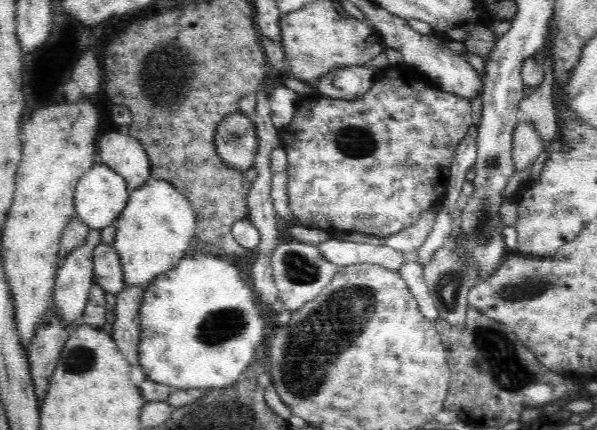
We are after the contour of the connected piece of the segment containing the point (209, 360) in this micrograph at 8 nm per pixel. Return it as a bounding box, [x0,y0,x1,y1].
[139,248,273,391]

